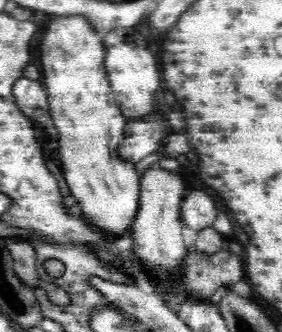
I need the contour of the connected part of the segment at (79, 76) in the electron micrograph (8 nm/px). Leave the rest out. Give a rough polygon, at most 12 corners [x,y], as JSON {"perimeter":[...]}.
{"perimeter":[[55,16],[41,83],[56,171],[93,228],[131,232],[141,185],[128,120],[82,16]]}

